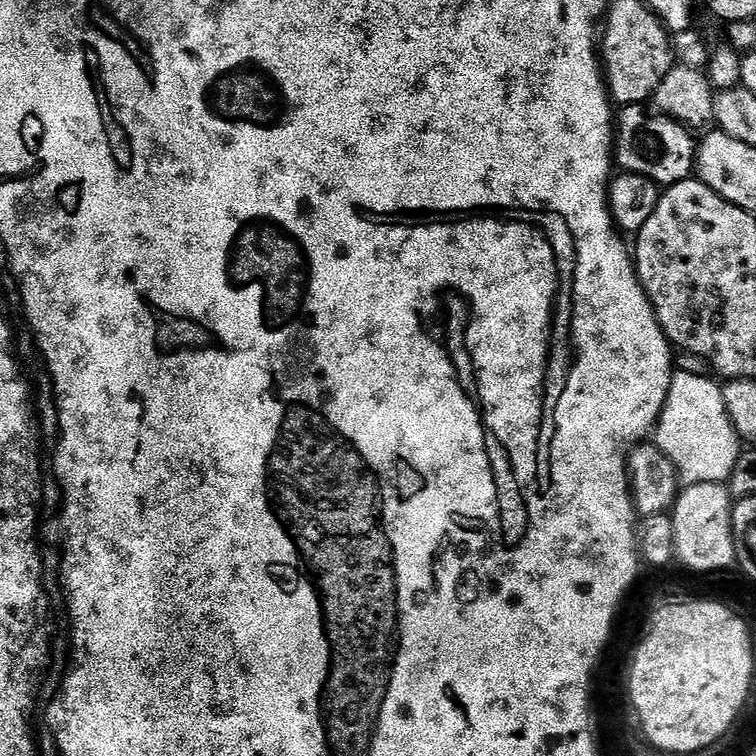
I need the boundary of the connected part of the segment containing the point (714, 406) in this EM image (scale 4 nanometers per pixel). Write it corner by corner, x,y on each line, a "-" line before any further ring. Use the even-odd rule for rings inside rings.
677,371
672,377
672,384
668,387
668,397
664,408
660,412
660,422
654,429
654,443
670,458
676,468
677,477
685,485
714,482
724,484
730,478
734,466
738,462
740,452
728,452
728,440
720,436
720,416
722,420
722,388
715,379
708,376
695,376

